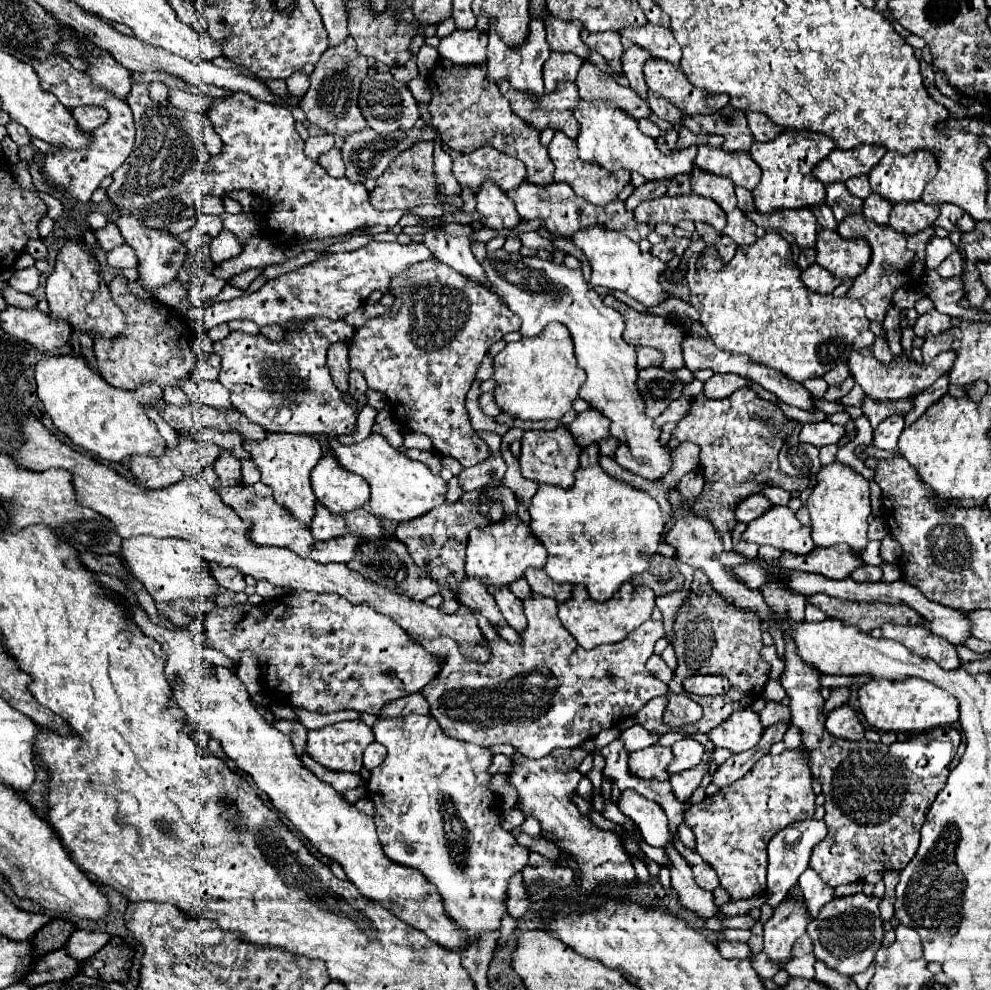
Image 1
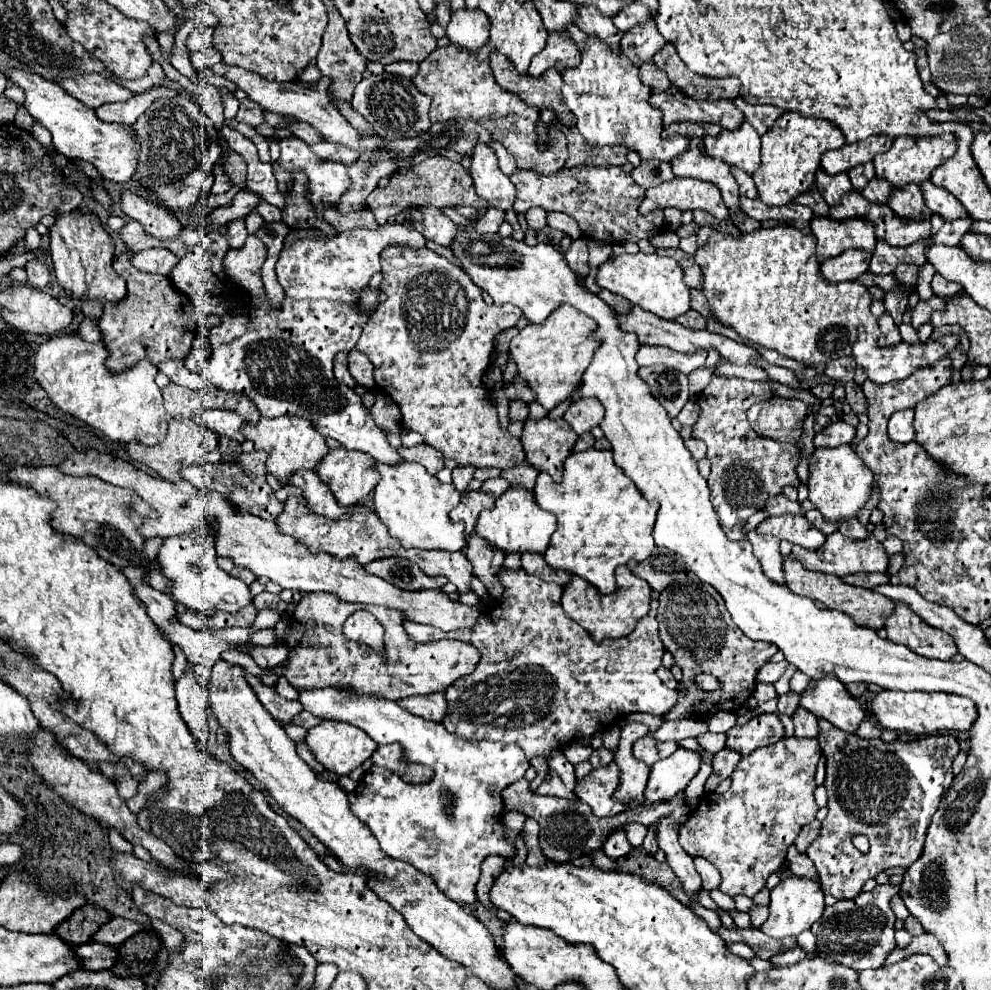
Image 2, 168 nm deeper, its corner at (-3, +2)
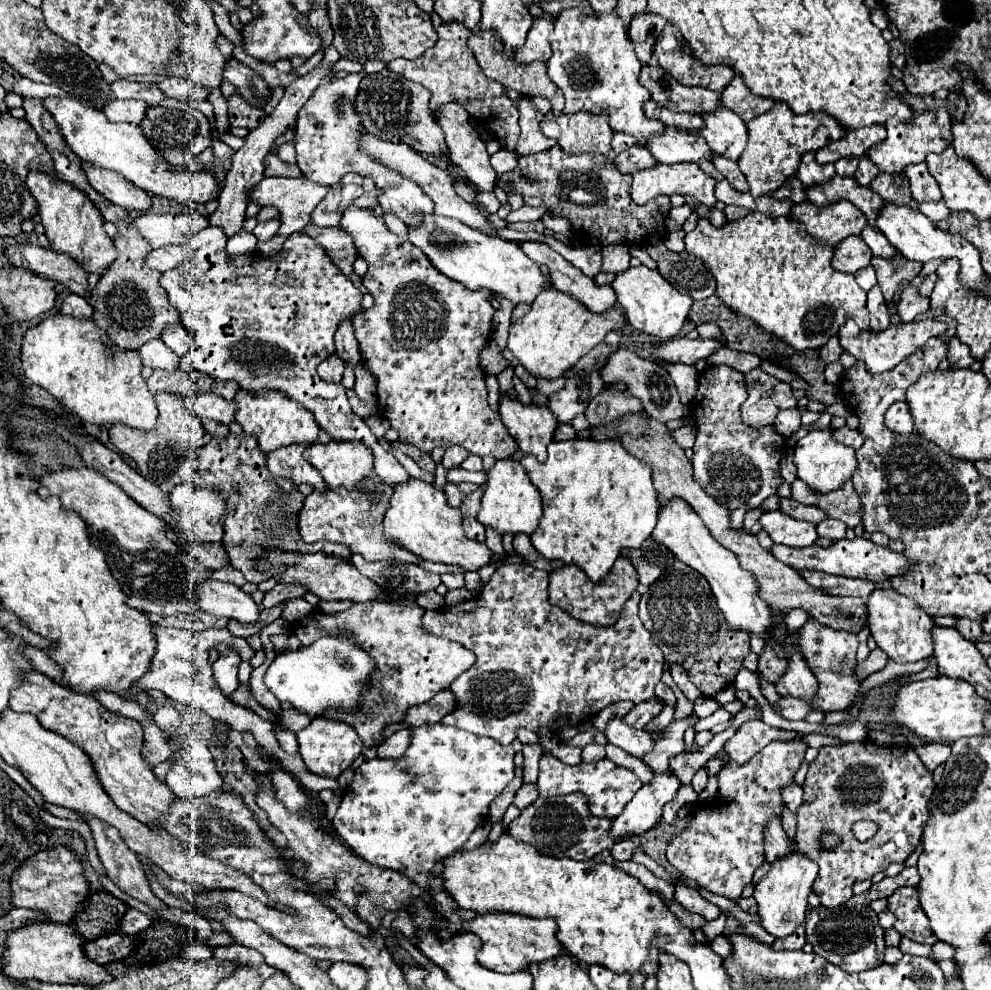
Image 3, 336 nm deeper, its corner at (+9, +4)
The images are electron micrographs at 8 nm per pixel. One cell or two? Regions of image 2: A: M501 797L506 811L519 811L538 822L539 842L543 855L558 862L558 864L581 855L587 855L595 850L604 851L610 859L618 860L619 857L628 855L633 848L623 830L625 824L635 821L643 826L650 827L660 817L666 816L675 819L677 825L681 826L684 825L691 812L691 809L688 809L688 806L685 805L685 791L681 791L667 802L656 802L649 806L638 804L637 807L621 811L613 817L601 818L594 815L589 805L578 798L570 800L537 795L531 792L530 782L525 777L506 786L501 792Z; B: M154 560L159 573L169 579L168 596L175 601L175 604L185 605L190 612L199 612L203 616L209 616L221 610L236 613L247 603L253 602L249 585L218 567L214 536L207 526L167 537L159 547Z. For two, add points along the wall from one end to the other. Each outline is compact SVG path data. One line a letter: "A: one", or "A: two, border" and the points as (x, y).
A: two, border (622, 830), (615, 829), (601, 844), (601, 849)
B: one

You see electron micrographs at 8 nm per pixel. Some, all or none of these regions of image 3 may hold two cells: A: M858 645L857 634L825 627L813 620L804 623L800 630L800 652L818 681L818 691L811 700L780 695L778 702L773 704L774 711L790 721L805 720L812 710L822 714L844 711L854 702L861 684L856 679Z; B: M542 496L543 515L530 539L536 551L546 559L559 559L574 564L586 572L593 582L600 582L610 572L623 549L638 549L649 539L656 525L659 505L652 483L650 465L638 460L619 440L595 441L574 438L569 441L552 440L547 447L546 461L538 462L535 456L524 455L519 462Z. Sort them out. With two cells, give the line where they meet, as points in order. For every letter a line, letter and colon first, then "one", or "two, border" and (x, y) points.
A: one
B: one

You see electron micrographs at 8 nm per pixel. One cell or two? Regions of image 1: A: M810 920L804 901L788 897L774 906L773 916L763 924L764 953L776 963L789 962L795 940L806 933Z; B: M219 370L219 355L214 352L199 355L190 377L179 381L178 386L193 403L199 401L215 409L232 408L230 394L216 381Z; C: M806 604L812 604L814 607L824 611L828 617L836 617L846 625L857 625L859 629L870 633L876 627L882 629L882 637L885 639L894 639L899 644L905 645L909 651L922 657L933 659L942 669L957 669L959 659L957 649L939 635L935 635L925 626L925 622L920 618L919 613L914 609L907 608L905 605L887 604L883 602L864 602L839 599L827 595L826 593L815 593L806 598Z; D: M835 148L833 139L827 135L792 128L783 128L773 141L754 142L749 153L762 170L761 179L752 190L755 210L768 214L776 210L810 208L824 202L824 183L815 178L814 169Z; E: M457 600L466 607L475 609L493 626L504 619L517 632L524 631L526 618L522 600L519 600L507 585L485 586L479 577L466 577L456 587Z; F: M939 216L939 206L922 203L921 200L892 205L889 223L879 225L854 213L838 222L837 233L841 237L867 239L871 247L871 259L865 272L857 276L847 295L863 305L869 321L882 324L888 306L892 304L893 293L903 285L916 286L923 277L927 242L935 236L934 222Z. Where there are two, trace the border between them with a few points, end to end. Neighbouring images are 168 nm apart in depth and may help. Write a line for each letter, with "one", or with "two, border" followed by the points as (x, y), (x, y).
A: one
B: two, border (189, 377), (196, 381), (202, 379), (212, 379), (215, 381)
C: two, border (924, 625), (897, 624), (886, 621), (879, 627)
D: one
E: two, border (489, 587), (487, 590), (504, 618)
F: two, border (887, 224), (907, 234), (913, 234), (923, 228), (933, 226)

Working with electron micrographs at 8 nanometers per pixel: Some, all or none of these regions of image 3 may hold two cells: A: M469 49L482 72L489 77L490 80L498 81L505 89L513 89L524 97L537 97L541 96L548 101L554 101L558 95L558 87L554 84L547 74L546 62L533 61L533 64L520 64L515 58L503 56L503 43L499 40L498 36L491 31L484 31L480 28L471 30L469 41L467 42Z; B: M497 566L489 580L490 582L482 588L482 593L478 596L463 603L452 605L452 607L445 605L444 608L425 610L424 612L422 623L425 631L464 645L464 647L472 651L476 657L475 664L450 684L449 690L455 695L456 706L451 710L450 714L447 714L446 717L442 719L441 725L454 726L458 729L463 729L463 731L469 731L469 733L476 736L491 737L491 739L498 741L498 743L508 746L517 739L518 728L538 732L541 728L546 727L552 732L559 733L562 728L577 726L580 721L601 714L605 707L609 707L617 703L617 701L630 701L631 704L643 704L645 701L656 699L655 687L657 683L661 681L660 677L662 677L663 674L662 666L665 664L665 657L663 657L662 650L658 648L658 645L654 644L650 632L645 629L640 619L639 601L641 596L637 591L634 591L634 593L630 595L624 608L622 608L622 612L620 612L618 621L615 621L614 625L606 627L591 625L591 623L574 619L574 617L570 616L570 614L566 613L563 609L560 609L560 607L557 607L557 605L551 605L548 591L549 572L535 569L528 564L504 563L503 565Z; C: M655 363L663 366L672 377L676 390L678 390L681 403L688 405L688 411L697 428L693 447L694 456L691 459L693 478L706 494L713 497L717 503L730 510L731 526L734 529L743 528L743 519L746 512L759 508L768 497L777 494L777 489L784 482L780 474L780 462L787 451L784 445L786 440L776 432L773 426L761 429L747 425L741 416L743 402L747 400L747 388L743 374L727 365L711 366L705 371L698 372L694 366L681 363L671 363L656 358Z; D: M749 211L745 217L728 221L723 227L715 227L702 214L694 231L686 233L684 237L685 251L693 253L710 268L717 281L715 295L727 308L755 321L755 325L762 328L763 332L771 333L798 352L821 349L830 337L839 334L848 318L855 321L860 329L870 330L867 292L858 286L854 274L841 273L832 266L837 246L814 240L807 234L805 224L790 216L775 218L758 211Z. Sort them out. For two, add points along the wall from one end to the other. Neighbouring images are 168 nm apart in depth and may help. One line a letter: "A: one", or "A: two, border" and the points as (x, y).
A: one
B: one
C: two, border (699, 373), (697, 389), (688, 405)
D: one

